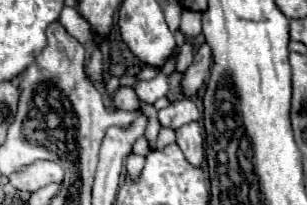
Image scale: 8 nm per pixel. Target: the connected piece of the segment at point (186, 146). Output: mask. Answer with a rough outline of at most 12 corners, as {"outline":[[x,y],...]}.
{"outline":[[197,123],[177,129],[177,145],[193,165],[201,165],[203,135]]}

